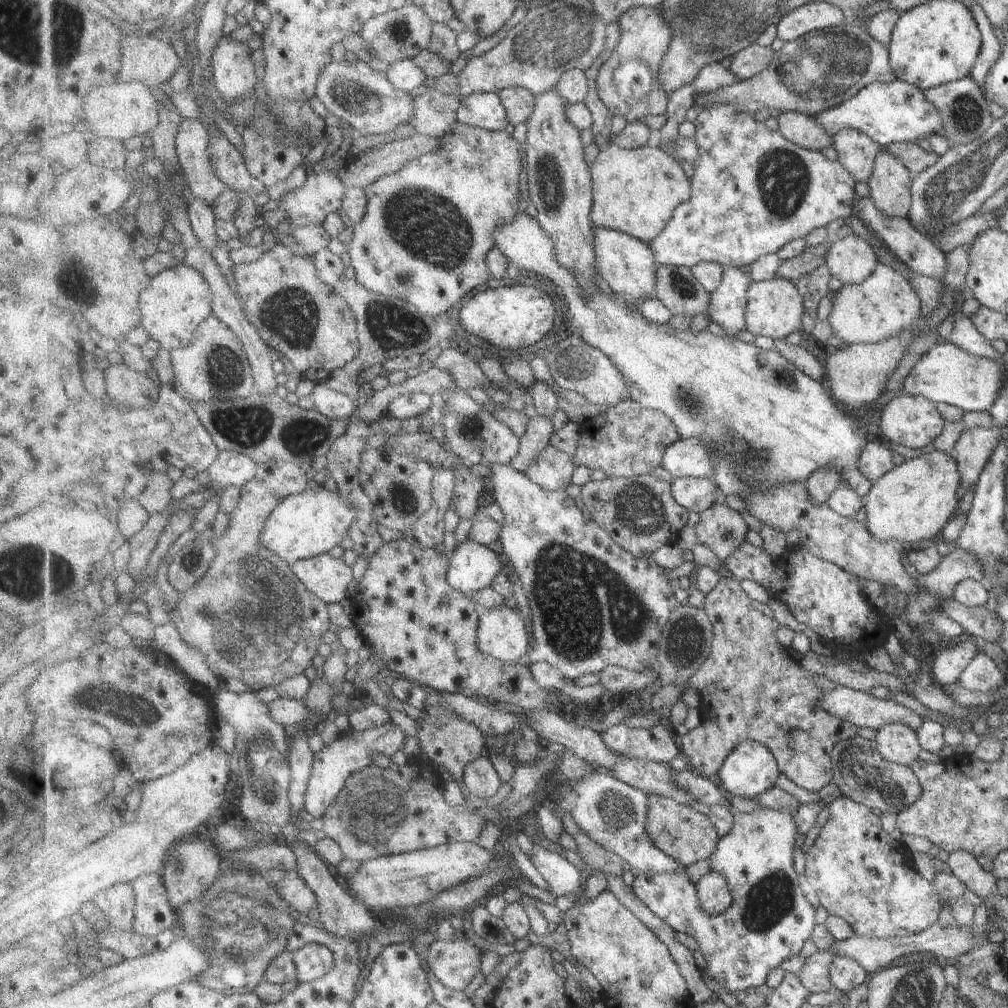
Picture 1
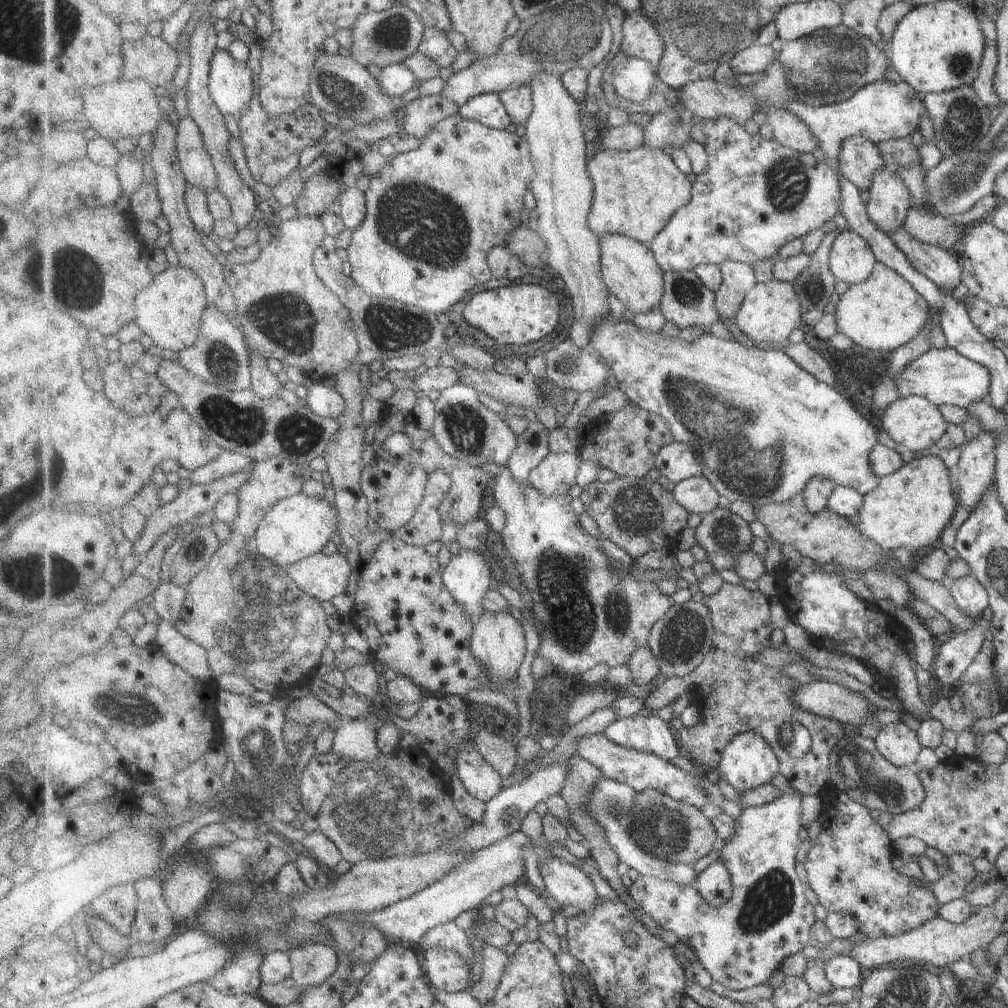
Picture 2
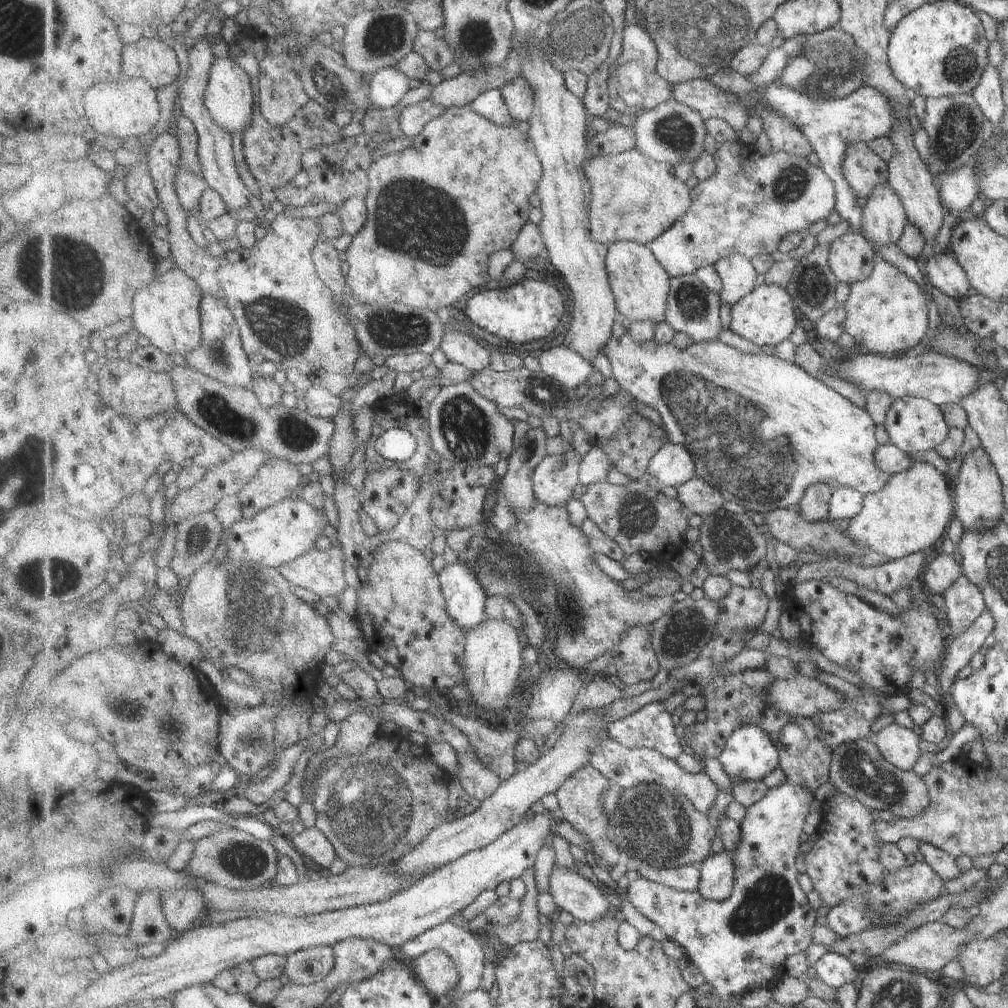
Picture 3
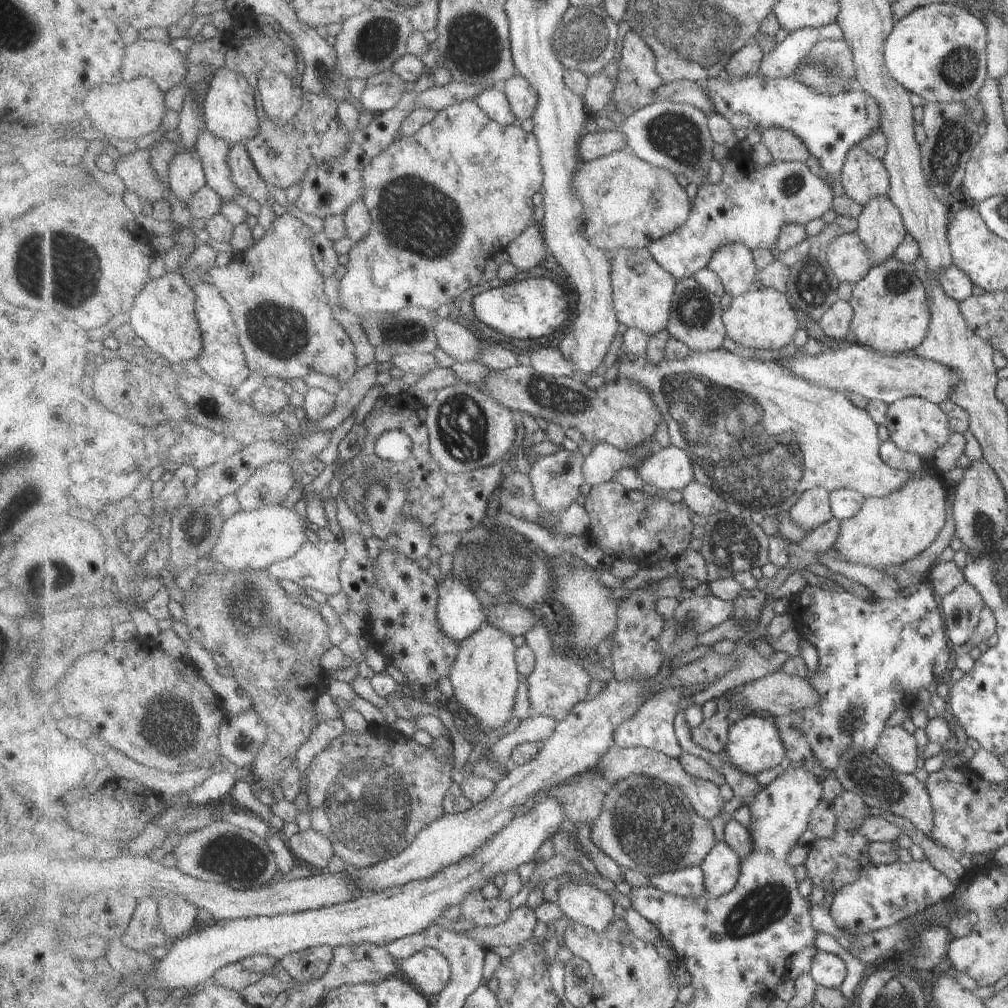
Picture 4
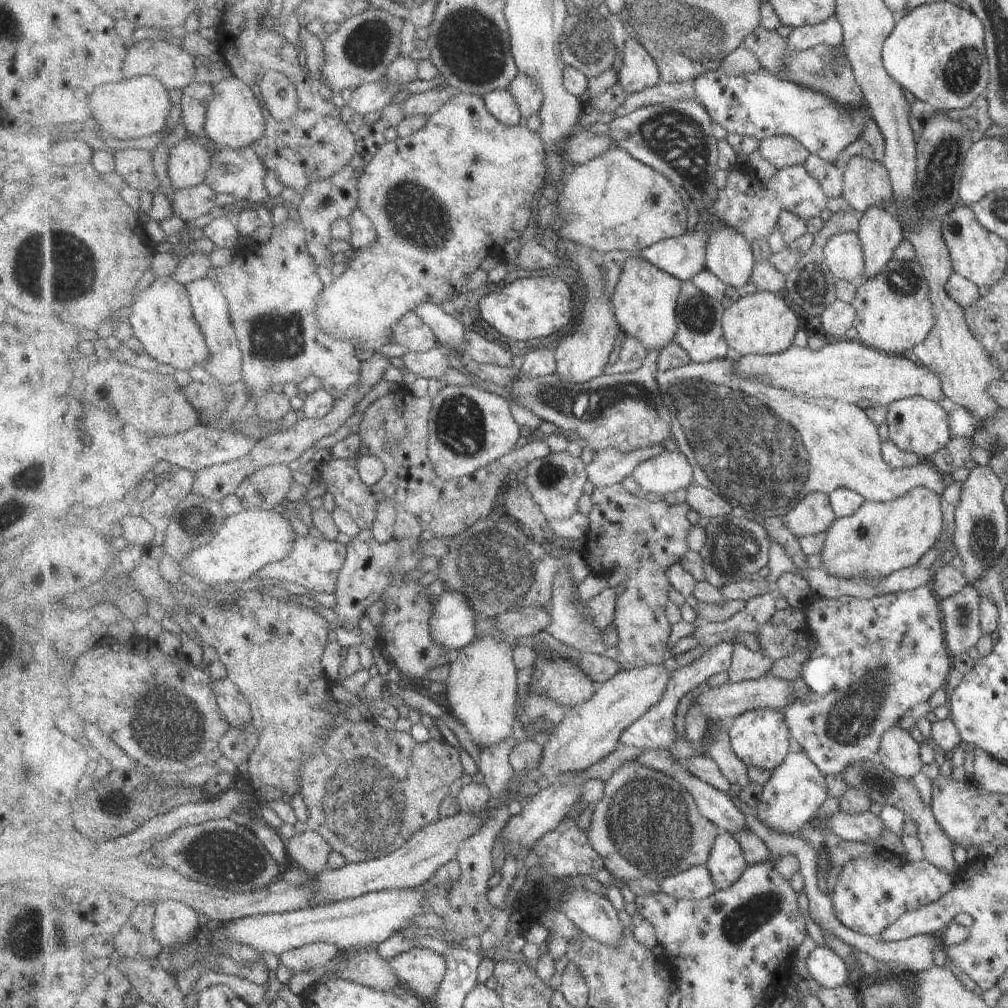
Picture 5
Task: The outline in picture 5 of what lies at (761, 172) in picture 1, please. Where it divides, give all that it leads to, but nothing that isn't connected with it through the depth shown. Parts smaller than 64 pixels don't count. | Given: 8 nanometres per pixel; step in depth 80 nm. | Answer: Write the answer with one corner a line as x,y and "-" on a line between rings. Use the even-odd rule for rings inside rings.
791,166
783,170
777,170
773,180
763,182
756,174
749,170
743,172
741,168
730,171
729,186
720,190
717,198
717,206
713,214
707,214
707,220
721,220
727,226
733,226
735,230
741,230
749,242
769,238
773,234
773,225
780,223
780,214
785,210
795,212
803,220
821,216
821,212
827,208
829,197
825,194
823,186
807,172
805,166
-
699,220
693,230
685,232
681,237
659,242
638,255
685,283
706,268
708,245
707,228

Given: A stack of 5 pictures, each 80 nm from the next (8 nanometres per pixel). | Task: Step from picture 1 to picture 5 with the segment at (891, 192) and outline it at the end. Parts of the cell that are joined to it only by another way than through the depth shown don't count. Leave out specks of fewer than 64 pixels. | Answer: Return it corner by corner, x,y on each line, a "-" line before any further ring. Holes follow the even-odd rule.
881,208
867,209
859,215
856,234
864,258
864,274
859,278
862,280
879,274
904,239
899,222

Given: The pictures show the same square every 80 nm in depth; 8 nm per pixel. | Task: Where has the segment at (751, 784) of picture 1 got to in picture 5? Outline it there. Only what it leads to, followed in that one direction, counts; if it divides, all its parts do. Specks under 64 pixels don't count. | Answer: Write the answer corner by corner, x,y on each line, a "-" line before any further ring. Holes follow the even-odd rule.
761,708
760,710
753,710
753,712
745,712
745,714
733,718
728,727
731,746
746,766
776,770
795,748
792,731
783,710

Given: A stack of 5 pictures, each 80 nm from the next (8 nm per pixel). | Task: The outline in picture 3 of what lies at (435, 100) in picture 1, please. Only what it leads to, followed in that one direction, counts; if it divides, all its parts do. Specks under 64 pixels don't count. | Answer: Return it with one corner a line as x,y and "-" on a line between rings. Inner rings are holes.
431,98
405,107
399,116
403,134
412,138
419,136
432,120
443,116
446,110

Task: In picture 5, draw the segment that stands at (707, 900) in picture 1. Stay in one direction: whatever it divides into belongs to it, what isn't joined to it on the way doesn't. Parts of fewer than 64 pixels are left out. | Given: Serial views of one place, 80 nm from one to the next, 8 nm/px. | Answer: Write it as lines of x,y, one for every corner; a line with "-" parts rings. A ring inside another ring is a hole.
724,833
717,838
706,866
717,884
717,891
730,890
733,884
740,881
748,869
748,863
737,836

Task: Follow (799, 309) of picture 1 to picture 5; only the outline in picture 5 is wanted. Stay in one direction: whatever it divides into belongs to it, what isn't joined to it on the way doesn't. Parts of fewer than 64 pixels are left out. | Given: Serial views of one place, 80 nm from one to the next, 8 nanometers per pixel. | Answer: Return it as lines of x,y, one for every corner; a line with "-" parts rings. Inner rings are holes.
757,290
741,295
725,309
722,328
731,353
738,352
741,357
775,355
794,346
795,334
801,329
800,321
797,314
785,304
781,294

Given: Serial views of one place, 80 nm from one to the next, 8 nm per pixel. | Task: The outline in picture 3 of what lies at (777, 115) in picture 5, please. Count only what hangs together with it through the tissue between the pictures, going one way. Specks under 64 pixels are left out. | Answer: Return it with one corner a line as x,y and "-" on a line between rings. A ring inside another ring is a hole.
769,83
766,87
757,87
756,91
762,96
762,108
771,107
780,115
792,120
812,142
814,152
820,160
819,166
833,179
835,187
835,212
840,220
859,233
863,238
861,217
862,208
857,205
857,198
848,182
845,182
843,160
846,148
854,142
875,141
887,137
896,128
896,111
892,110
889,99
875,90
871,85
857,87
851,94
840,99
812,99
804,92
800,94
783,83

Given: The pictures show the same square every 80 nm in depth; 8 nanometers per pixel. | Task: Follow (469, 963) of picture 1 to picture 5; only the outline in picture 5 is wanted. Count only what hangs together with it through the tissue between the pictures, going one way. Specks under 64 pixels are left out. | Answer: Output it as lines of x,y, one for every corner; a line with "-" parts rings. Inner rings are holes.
416,947
401,956
389,960
391,968
402,985
416,994
417,998
427,1001
438,994
444,982
448,966
440,950
434,951

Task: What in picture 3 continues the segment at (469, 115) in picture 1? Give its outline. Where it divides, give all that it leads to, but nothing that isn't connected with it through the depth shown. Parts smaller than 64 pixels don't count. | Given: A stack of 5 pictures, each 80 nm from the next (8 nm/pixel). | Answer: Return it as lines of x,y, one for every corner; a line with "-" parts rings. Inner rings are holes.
493,89
478,96
469,106
500,127
510,127
514,118
505,102
502,89

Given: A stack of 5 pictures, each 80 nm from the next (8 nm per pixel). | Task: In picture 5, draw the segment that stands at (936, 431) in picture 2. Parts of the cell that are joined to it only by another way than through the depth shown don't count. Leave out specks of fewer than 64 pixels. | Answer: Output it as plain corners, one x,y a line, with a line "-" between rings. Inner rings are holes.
922,397
897,400
886,407
886,424
889,441
899,450
915,454
919,460
930,461
937,450
941,450
949,440
947,414
937,403

